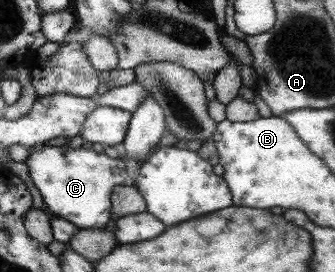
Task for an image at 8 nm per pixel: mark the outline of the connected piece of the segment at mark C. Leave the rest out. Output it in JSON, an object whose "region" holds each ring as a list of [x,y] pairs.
{"region":[[[37,143],[29,147],[24,163],[29,177],[38,189],[43,205],[53,216],[73,223],[78,229],[105,229],[112,213],[110,199],[115,186],[132,186],[133,179],[127,175],[123,159],[111,158],[97,153],[95,148],[74,149],[63,146],[45,146]]]}

